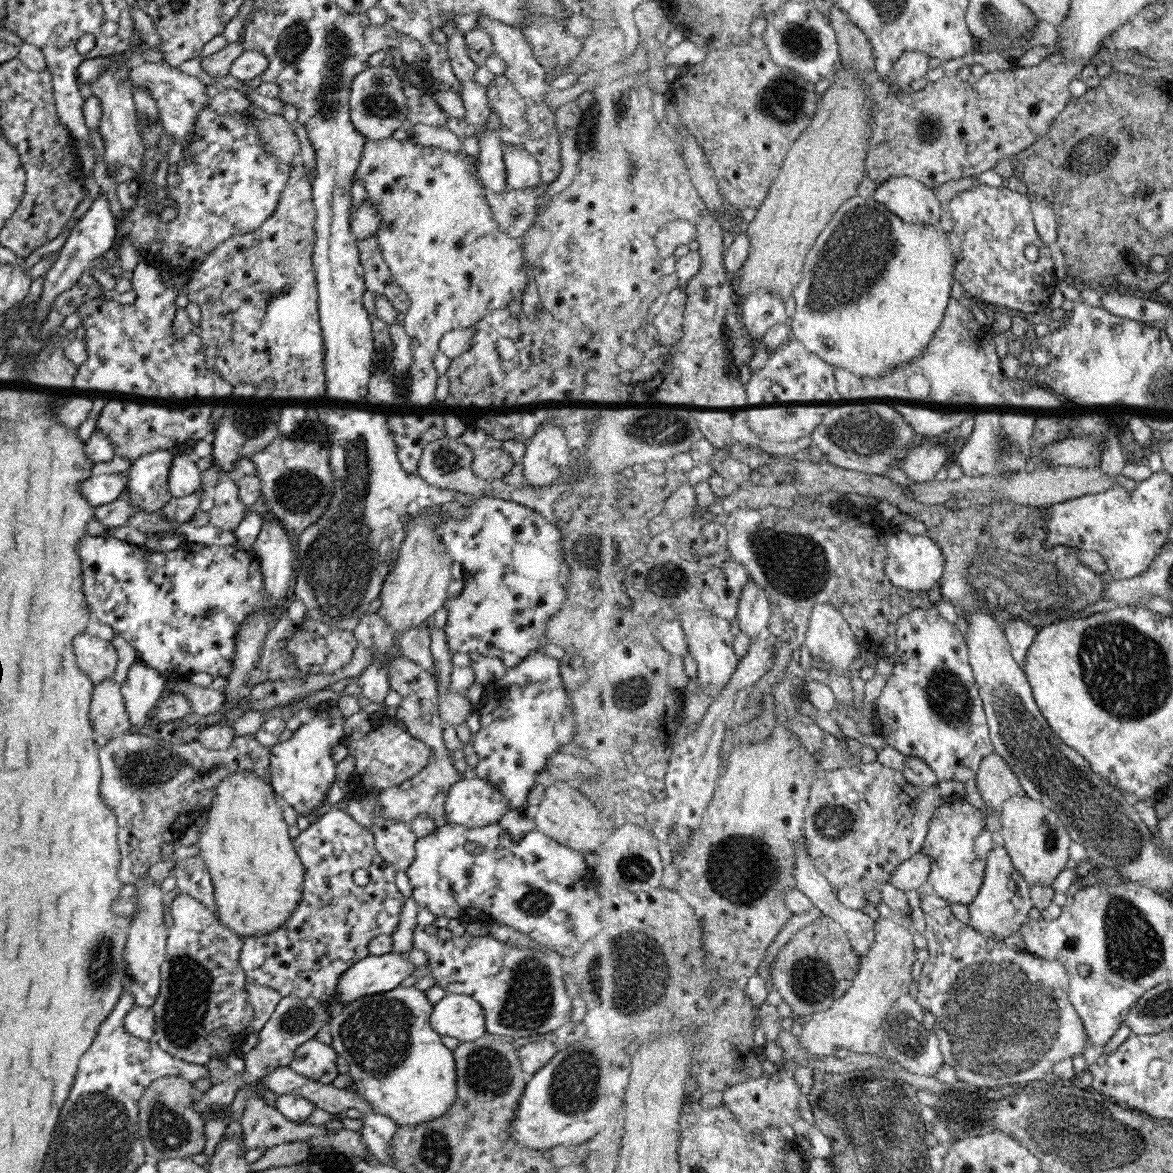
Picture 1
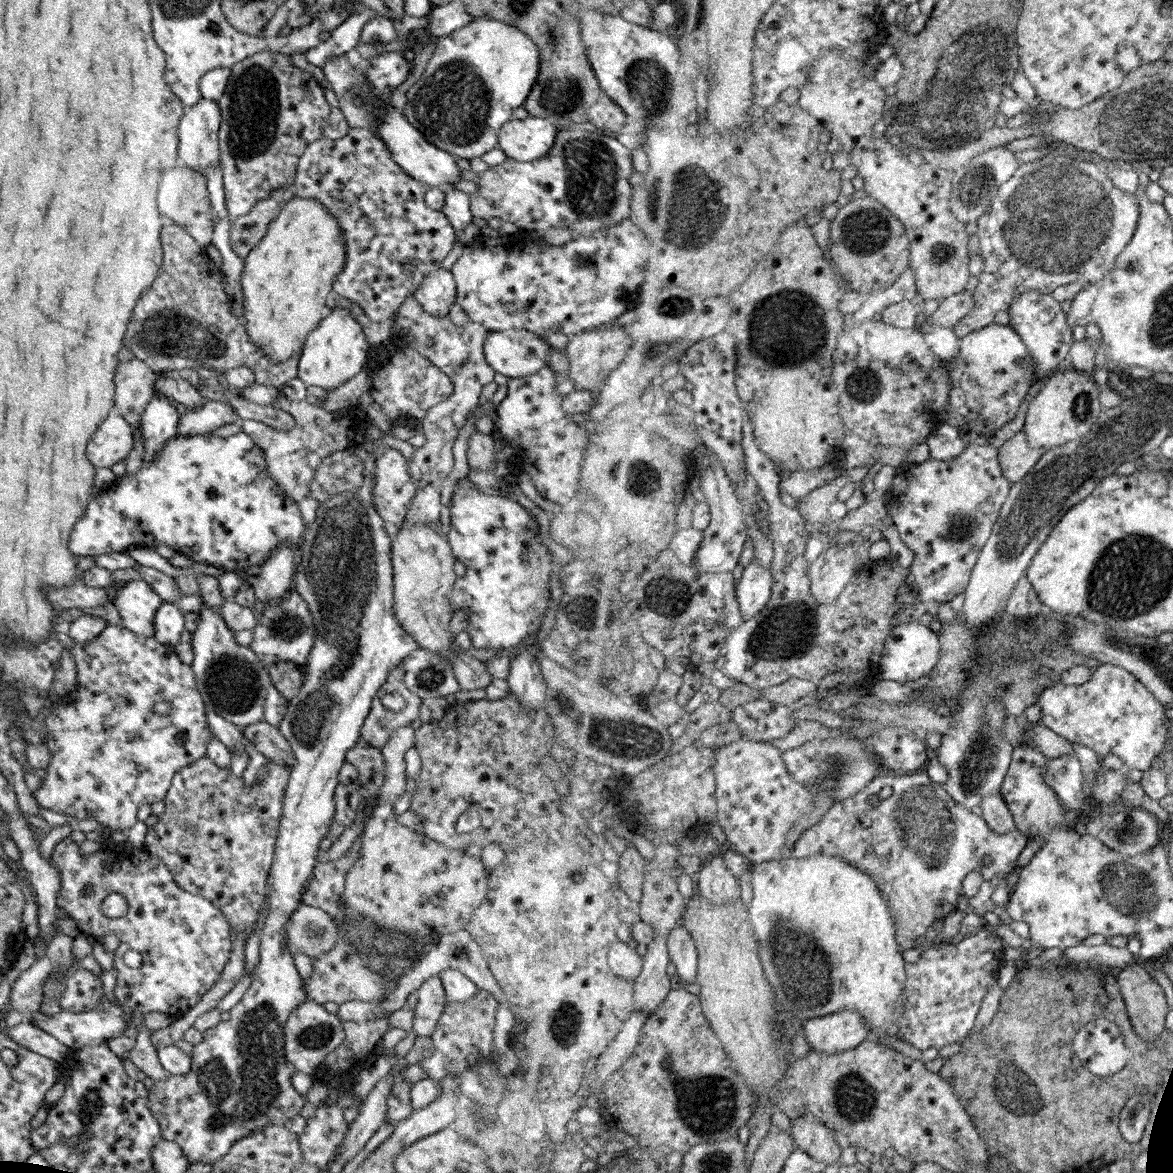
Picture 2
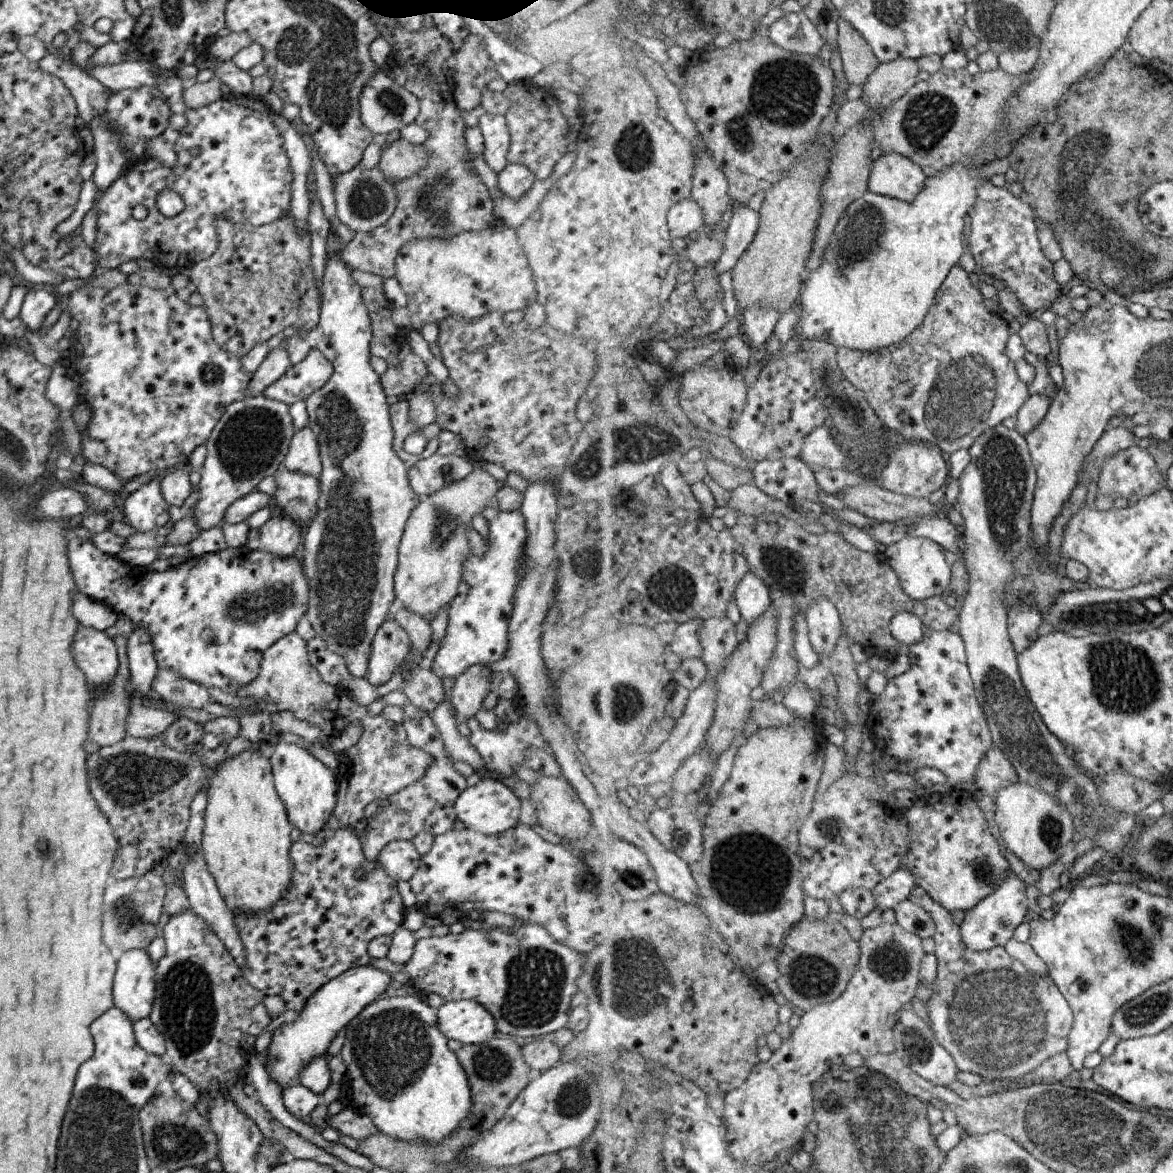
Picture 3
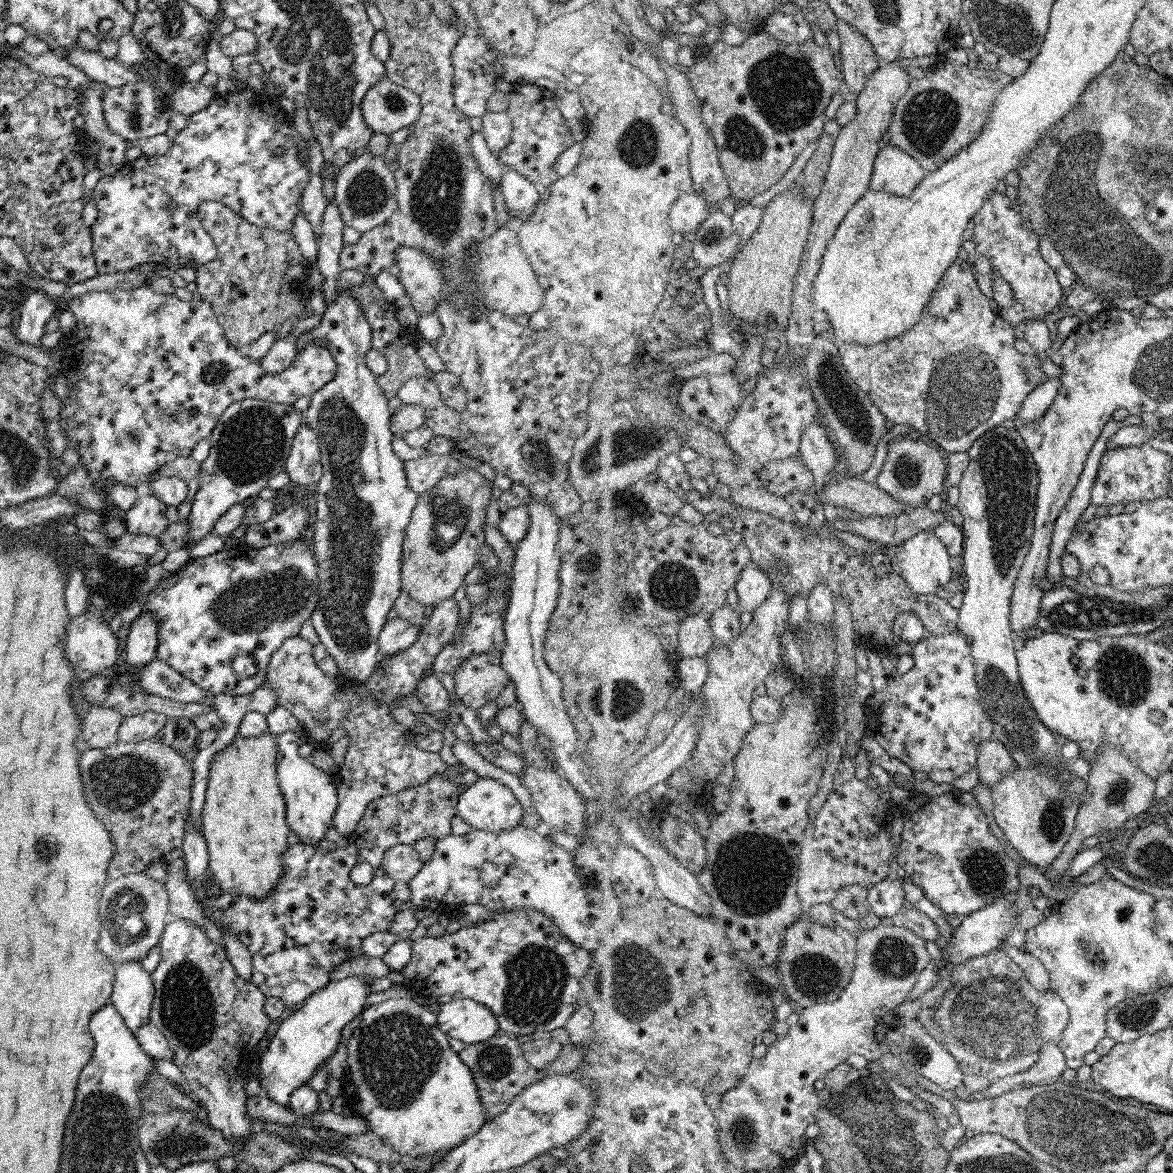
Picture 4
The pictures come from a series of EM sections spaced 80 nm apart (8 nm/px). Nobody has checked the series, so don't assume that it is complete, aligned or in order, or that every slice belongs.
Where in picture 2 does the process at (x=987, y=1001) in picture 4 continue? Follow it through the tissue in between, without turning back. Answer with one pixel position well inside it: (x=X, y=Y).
(x=1054, y=223)

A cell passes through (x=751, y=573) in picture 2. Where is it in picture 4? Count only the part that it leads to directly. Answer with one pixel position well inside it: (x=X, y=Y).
(x=754, y=588)

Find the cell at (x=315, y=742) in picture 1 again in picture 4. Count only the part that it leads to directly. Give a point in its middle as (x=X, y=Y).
(x=310, y=796)

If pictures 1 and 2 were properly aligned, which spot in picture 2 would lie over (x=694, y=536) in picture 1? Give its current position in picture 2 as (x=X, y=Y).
(x=686, y=643)

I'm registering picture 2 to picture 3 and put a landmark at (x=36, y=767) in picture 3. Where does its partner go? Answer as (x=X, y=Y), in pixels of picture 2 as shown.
(x=68, y=326)

